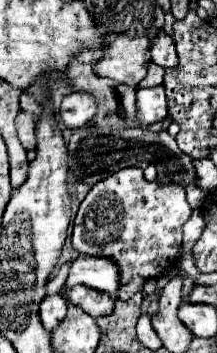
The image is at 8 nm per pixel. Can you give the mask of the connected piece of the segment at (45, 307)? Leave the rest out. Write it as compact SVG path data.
M51 295L45 297L43 303L39 305L39 319L43 327L51 331L59 323L59 319L65 317L65 311L67 311L67 301L61 295Z

